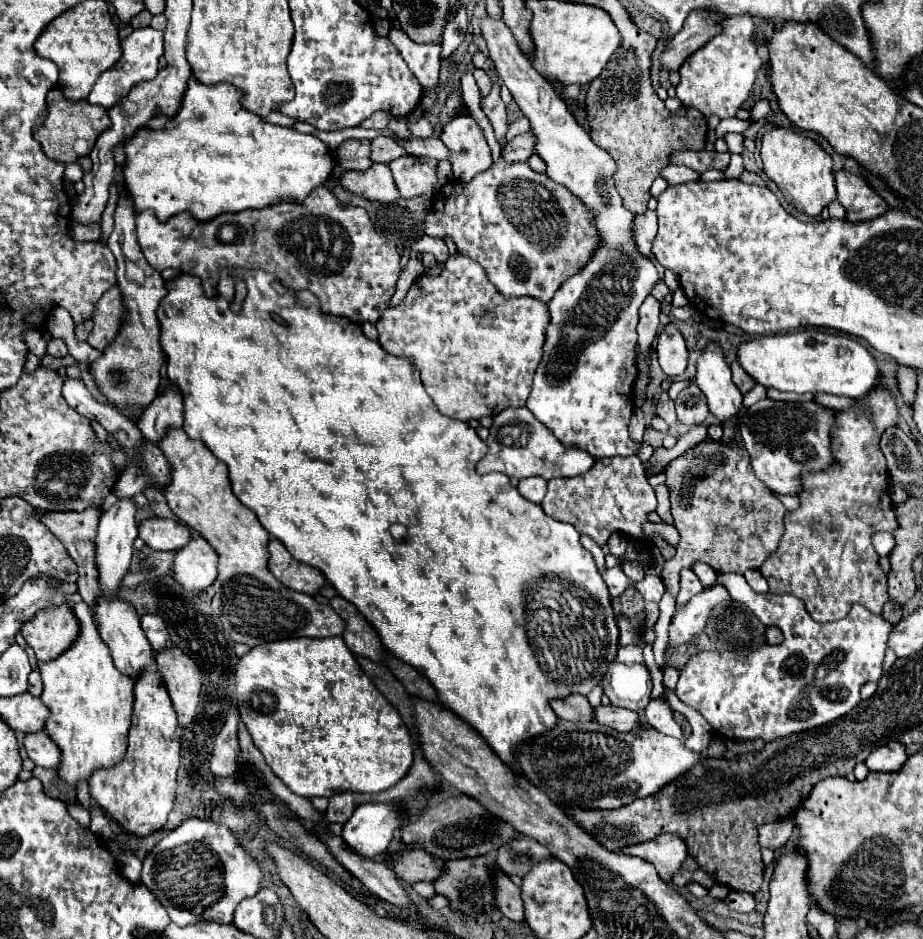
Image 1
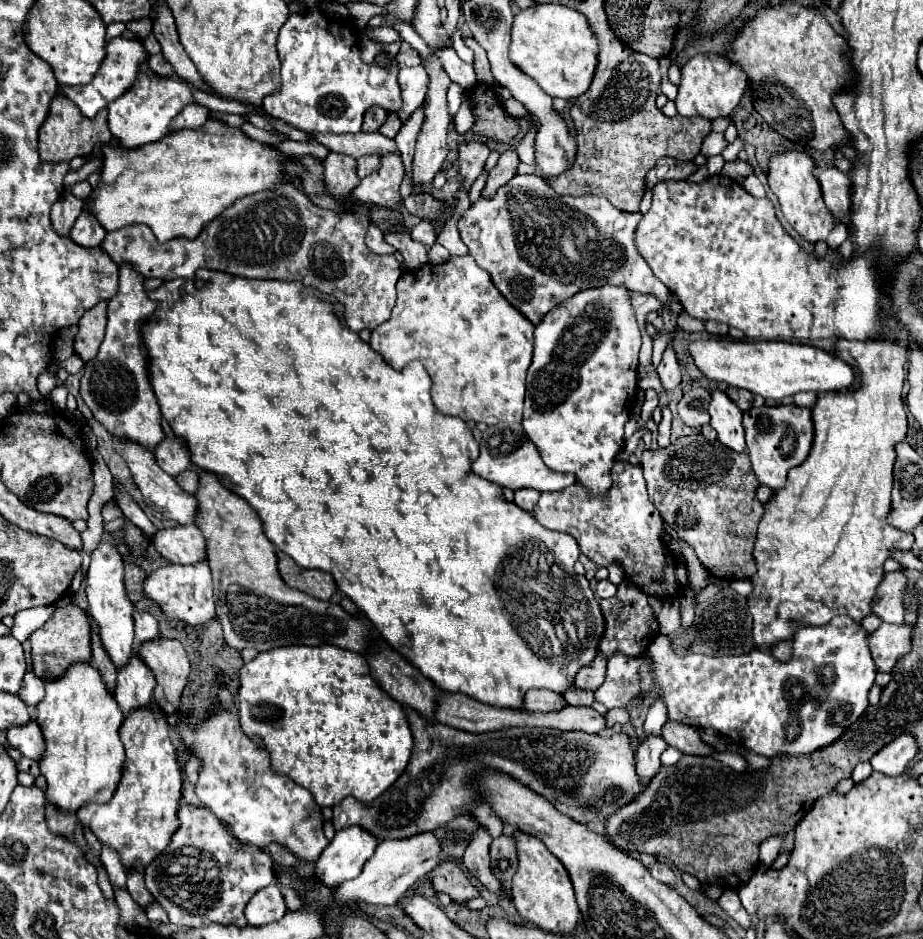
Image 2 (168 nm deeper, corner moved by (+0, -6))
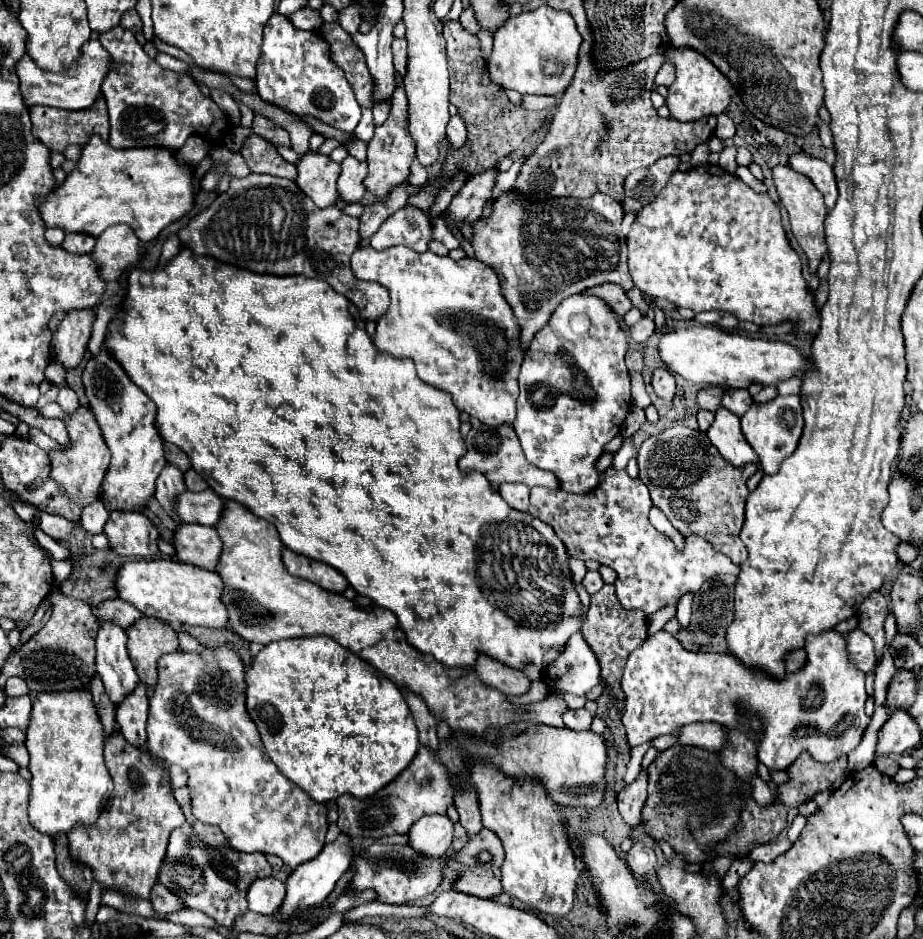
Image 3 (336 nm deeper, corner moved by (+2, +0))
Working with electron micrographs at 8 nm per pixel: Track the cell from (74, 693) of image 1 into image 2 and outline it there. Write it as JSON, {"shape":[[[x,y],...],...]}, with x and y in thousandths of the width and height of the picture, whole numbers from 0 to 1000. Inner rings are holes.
{"shape":[[[80,707],[72,714],[72,718],[65,724],[50,726],[50,741],[39,752],[39,769],[50,790],[48,805],[43,807],[43,822],[52,833],[52,856],[63,860],[65,865],[85,865],[85,860],[89,860],[95,854],[119,854],[130,833],[130,822],[134,814],[134,797],[128,788],[128,775],[132,767],[134,763],[132,756],[128,756],[128,748],[124,745],[124,741],[119,741],[119,737],[115,737],[106,714],[102,714],[98,707]]]}

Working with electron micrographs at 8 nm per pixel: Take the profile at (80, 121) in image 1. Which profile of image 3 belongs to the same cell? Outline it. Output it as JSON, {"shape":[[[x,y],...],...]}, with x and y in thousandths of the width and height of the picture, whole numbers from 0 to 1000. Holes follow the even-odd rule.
{"shape":[[[108,102],[100,115],[95,117],[85,117],[85,119],[76,119],[76,117],[61,117],[61,115],[52,115],[52,113],[35,113],[33,117],[33,126],[35,126],[35,143],[54,160],[54,162],[69,162],[76,153],[82,155],[93,155],[95,147],[100,143],[108,143],[111,149],[117,149],[119,143],[119,132],[117,132],[117,119],[115,119],[115,109],[113,102]]]}

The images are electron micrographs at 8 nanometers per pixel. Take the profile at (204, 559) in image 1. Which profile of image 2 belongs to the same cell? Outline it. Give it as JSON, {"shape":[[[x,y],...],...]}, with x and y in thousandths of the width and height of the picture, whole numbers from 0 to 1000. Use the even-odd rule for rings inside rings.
{"shape":[[[223,596],[206,603],[195,603],[195,601],[182,601],[171,607],[167,607],[158,618],[154,633],[169,641],[176,652],[186,658],[195,660],[208,669],[217,669],[223,662],[234,658],[234,643],[232,643],[232,626],[230,626],[230,613],[228,613],[228,603]]]}

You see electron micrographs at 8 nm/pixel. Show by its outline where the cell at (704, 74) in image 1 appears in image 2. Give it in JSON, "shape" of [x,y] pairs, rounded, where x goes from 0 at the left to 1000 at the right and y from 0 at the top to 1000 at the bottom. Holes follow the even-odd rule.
{"shape":[[[756,58],[739,70],[739,87],[735,92],[735,102],[730,111],[737,124],[761,124],[774,128],[780,124],[791,124],[791,119],[806,102],[808,92],[808,79],[789,62],[784,62],[782,58]]]}

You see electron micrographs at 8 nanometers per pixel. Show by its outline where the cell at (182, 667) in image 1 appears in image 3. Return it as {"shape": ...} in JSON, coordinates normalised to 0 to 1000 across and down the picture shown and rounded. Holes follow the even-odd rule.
{"shape":[[[156,656],[139,669],[139,696],[147,709],[152,726],[160,733],[169,731],[171,703],[191,692],[193,675],[176,660]]]}

